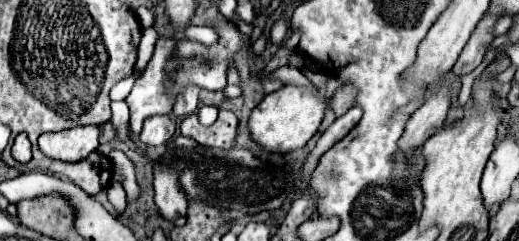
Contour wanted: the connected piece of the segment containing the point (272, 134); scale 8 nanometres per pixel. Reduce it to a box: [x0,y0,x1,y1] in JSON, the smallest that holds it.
[248,85,328,153]

